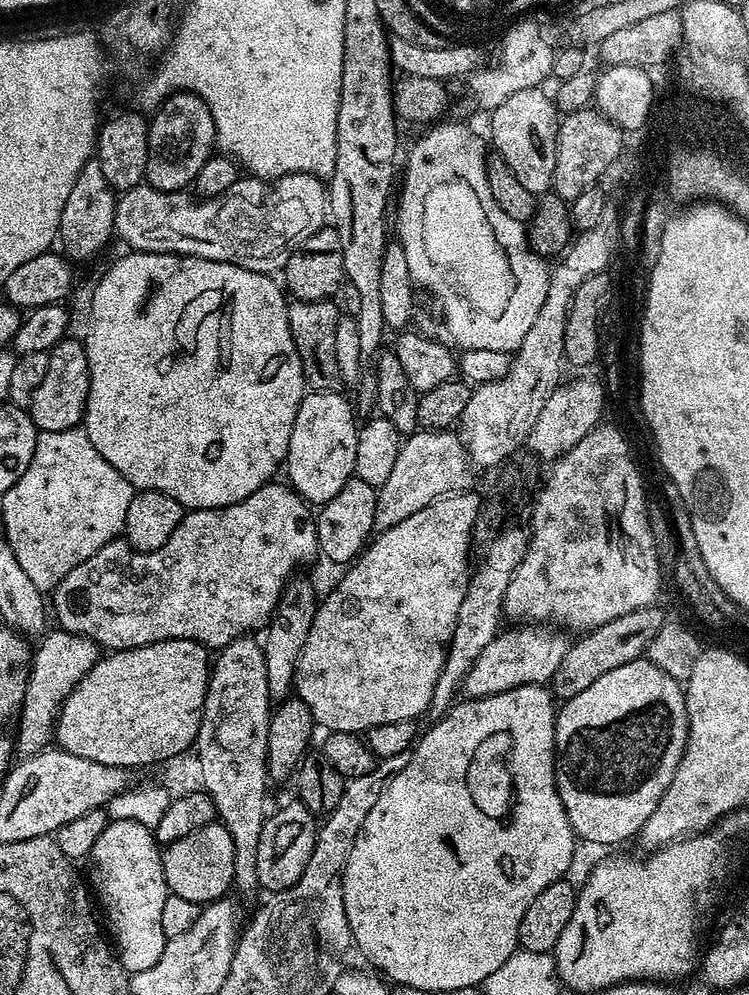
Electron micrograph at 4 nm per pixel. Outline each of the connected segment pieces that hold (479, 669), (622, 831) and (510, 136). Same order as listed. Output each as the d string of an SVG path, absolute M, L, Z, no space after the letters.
M526 626L516 631L520 632L501 631L478 654L463 680L462 692L467 699L482 700L487 696L513 692L527 684L544 686L551 681L554 670L558 670L558 662L562 662L562 654L566 654L569 637L554 630L548 631L534 626Z
M647 658L632 660L626 666L618 666L618 670L610 670L610 674L602 674L590 690L582 690L574 698L563 701L556 713L556 789L566 812L566 818L573 832L581 841L588 844L620 844L623 840L639 837L642 826L646 826L646 818L654 814L654 806L662 802L662 794L666 794L666 786L670 786L670 778L674 778L674 770L678 770L678 762L684 753L684 744L688 740L688 706L681 685L670 678L662 669Z
M539 87L518 90L490 112L495 155L504 161L514 178L518 178L522 186L526 186L526 190L537 194L543 194L552 188L558 131L558 111L553 97L540 91L544 90Z

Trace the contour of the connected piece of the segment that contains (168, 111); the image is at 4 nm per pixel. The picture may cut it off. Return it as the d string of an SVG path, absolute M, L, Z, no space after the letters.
M192 92L171 94L161 101L156 111L154 118L149 119L145 183L159 192L183 191L188 182L193 183L199 177L199 172L210 158L210 148L213 148L216 137L213 116Z

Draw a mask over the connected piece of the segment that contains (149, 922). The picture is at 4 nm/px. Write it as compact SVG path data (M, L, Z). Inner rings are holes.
M132 821L109 822L106 830L98 834L98 842L94 842L90 863L96 896L104 907L107 931L121 969L128 974L150 970L162 958L166 943L160 925L162 906L170 895L164 880L162 854L153 833Z

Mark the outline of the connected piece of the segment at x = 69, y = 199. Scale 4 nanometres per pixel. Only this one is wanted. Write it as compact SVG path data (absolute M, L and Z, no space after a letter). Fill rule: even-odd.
M90 158L84 164L83 170L74 178L74 186L66 197L66 206L62 206L58 244L64 247L63 255L69 261L88 260L96 256L104 248L108 239L113 239L112 223L116 217L116 201L113 189L108 187L106 178L102 178L102 166Z

